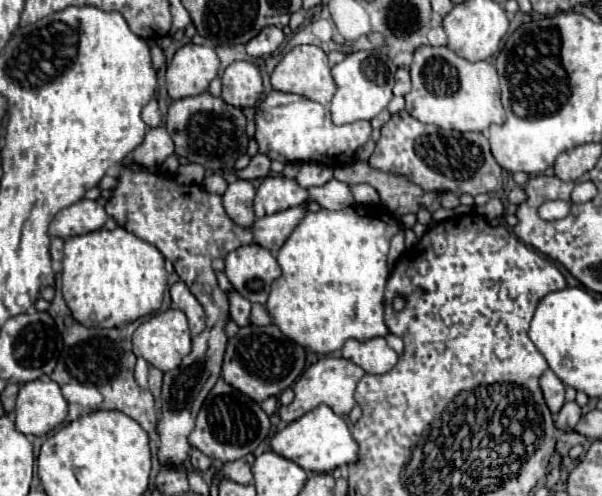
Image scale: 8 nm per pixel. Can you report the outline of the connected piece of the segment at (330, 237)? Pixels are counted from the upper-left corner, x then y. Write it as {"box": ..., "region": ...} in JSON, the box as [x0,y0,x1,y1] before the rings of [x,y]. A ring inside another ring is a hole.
{"box":[265,207,399,355],"region":[[[357,207],[307,213],[277,253],[277,263],[281,265],[283,273],[273,281],[265,305],[281,333],[287,339],[293,339],[297,345],[321,355],[339,351],[347,339],[365,341],[373,337],[385,337],[387,327],[383,323],[383,291],[391,273],[387,253],[389,241],[399,229],[399,223],[385,211],[381,211],[381,219],[361,215]]]}

